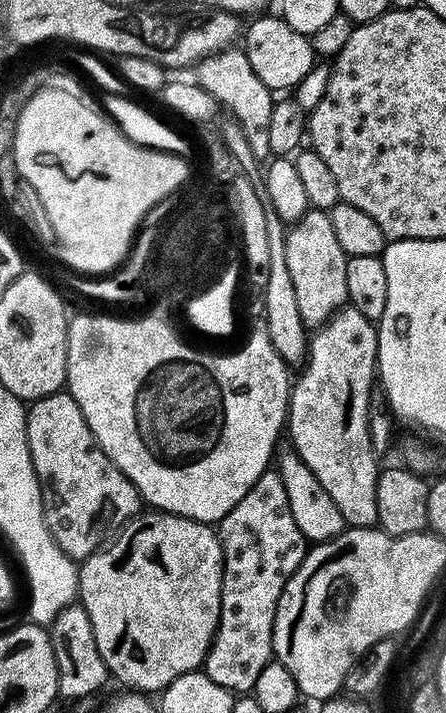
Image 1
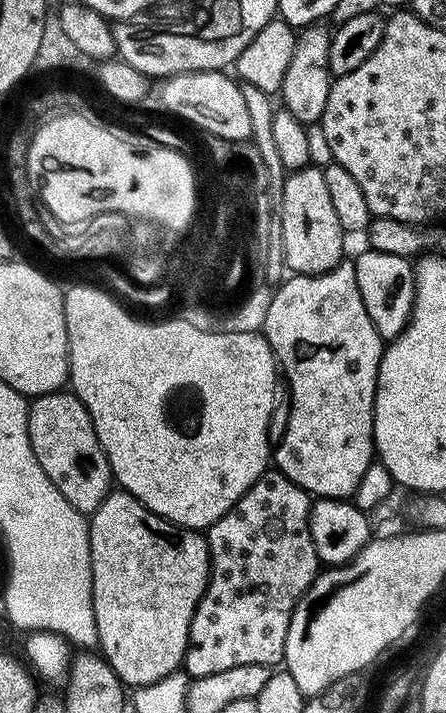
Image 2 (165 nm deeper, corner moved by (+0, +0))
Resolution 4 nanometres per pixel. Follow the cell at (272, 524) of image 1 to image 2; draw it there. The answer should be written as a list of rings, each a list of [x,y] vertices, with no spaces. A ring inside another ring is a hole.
[[[266,470],[260,475],[258,482],[254,482],[254,486],[250,486],[250,490],[246,490],[246,494],[242,494],[242,498],[238,498],[238,502],[230,511],[222,514],[222,518],[218,518],[218,522],[214,522],[207,528],[206,535],[208,537],[210,558],[212,559],[212,569],[208,575],[208,589],[204,591],[204,597],[198,602],[198,610],[194,610],[194,618],[190,622],[188,649],[184,655],[182,665],[183,671],[189,677],[195,678],[206,674],[218,674],[221,670],[232,669],[233,666],[254,666],[255,664],[276,666],[283,661],[286,630],[290,628],[290,618],[294,606],[300,601],[304,591],[312,585],[313,580],[318,575],[318,569],[321,567],[320,560],[314,550],[314,542],[310,538],[308,519],[310,518],[311,509],[312,500],[307,492],[303,492],[297,484],[290,482],[290,478],[286,478],[286,474],[282,474],[278,470]]]

